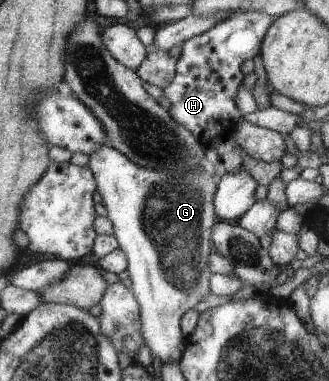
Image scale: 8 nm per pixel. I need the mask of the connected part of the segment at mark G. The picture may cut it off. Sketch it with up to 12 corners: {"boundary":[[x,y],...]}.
{"boundary":[[108,145],[86,166],[125,254],[143,345],[179,362],[210,294],[205,163],[146,170]]}

